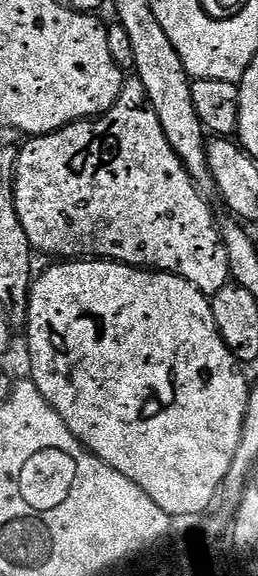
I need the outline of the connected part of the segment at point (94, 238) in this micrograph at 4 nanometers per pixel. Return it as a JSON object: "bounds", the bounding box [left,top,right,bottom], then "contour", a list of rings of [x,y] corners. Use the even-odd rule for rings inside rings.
{"bounds":[16,75,231,295],"contour":[[[137,75],[125,78],[118,101],[101,117],[89,121],[77,121],[62,129],[57,129],[54,133],[46,133],[42,137],[31,137],[25,143],[26,146],[23,144],[19,148],[16,163],[16,215],[20,215],[20,223],[24,223],[24,235],[28,235],[31,250],[54,257],[50,259],[105,259],[121,261],[123,265],[145,267],[151,271],[173,273],[183,277],[188,283],[195,285],[201,293],[207,295],[216,294],[225,285],[231,284],[230,260],[226,244],[222,242],[219,222],[214,222],[214,213],[210,210],[209,203],[206,202],[209,200],[190,178],[186,166],[180,163],[176,151],[172,151],[172,143],[168,143],[168,135],[164,135],[164,127],[160,127],[160,119],[156,119],[156,111],[150,106],[150,100],[144,91],[144,83],[140,83]]]}

